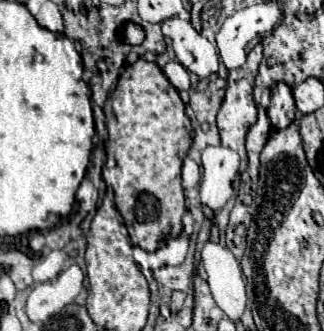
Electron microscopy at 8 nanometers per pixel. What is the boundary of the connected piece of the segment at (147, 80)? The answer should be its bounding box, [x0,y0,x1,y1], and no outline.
[103,58,191,252]

